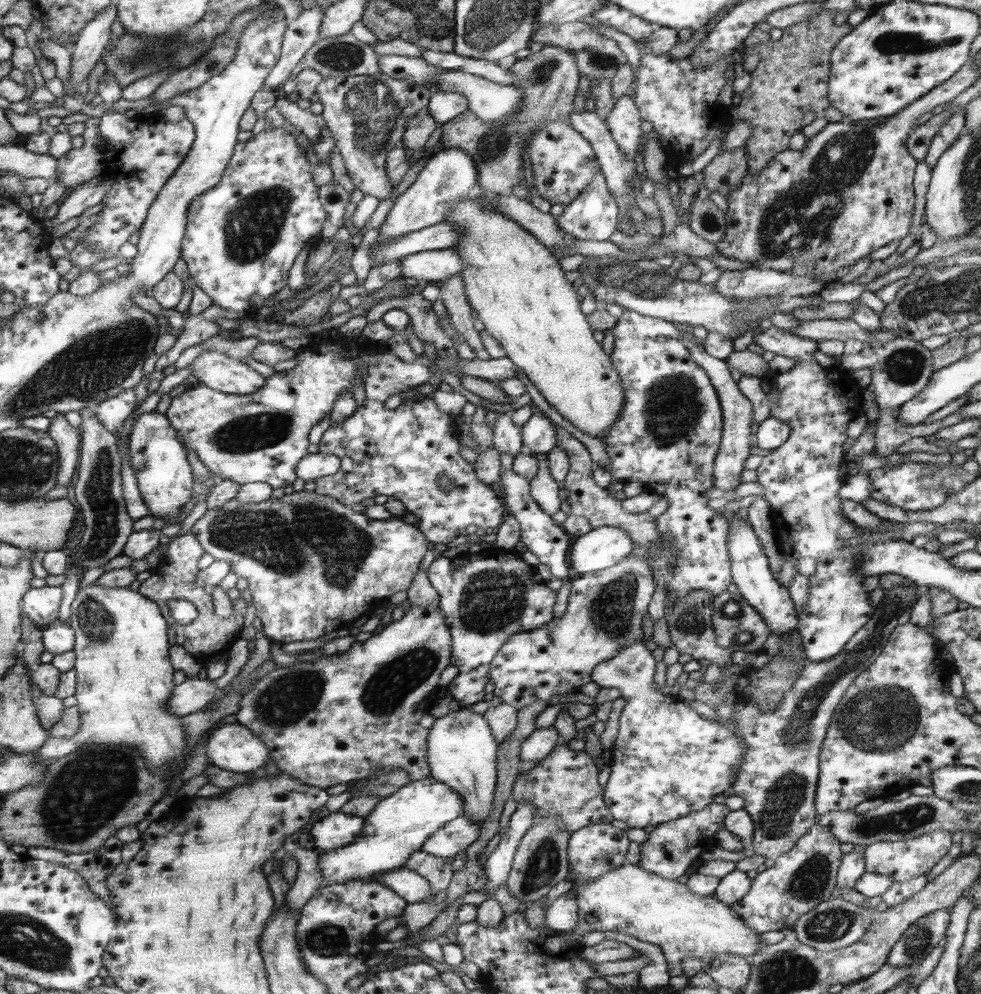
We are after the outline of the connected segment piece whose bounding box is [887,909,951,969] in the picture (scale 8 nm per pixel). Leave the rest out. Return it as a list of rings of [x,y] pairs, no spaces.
[[[942,909],[919,918],[890,950],[887,963],[896,968],[912,966],[915,969],[919,966],[938,946],[938,942],[947,936],[950,915],[946,909]]]

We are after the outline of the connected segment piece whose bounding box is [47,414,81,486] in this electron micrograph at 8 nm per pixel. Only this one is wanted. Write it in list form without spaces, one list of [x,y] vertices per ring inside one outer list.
[[[56,414],[56,418],[51,418],[48,434],[57,443],[59,454],[59,481],[58,486],[70,485],[72,476],[78,468],[78,450],[80,450],[81,430],[79,427],[71,426],[63,414]]]

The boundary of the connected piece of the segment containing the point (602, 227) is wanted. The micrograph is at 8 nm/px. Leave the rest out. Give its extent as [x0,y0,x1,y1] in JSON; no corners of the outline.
[556,166,621,242]

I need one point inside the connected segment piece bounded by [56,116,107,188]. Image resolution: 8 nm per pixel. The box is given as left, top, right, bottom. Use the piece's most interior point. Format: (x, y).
(81, 165)

